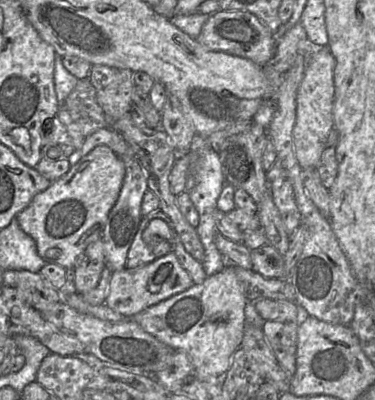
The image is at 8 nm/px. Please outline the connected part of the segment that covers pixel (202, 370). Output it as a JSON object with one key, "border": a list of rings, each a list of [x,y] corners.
{"border":[[[226,265],[220,272],[207,276],[202,283],[193,283],[187,290],[130,317],[115,312],[105,303],[91,305],[78,292],[62,295],[62,299],[80,313],[102,320],[137,322],[145,331],[173,350],[186,352],[200,379],[223,377],[229,369],[232,357],[242,342],[244,309],[248,301],[232,265]]]}

